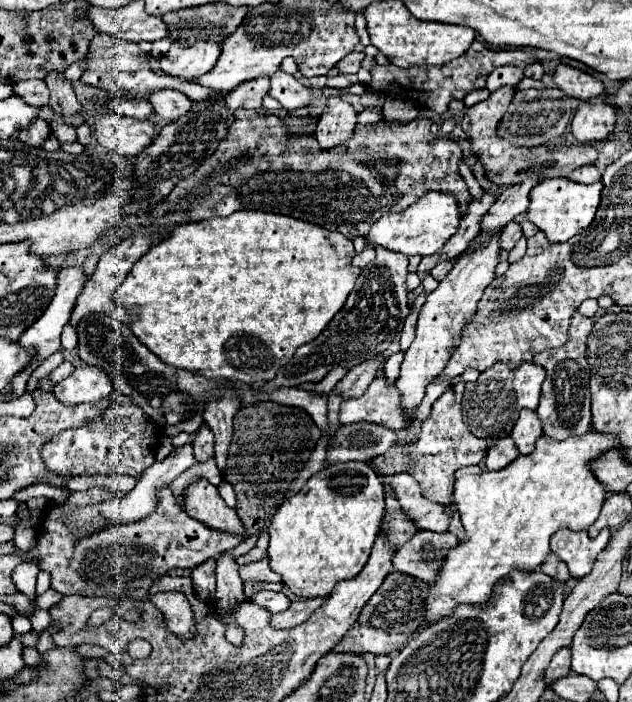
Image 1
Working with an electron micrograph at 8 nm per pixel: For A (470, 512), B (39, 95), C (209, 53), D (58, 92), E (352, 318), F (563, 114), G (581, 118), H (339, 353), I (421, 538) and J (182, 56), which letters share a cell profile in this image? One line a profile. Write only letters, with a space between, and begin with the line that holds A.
A
B
C J
D
E H
F
G
I

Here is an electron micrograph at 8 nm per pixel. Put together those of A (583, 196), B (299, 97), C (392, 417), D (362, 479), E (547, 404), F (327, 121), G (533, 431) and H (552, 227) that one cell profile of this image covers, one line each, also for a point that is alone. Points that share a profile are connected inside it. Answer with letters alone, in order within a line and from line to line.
A H
B
C
D
E
F
G

